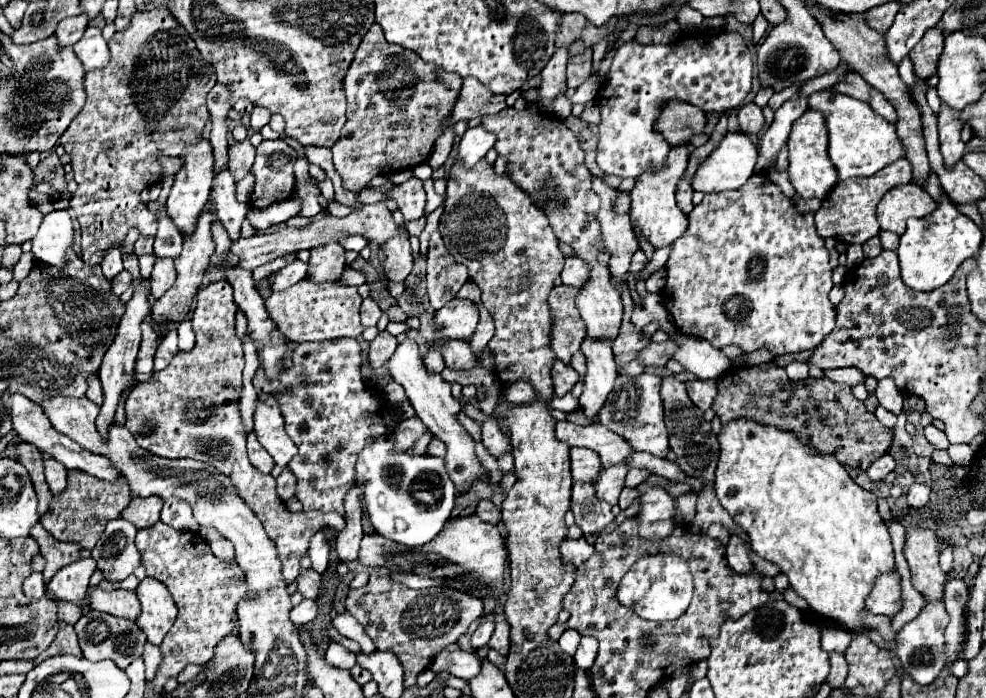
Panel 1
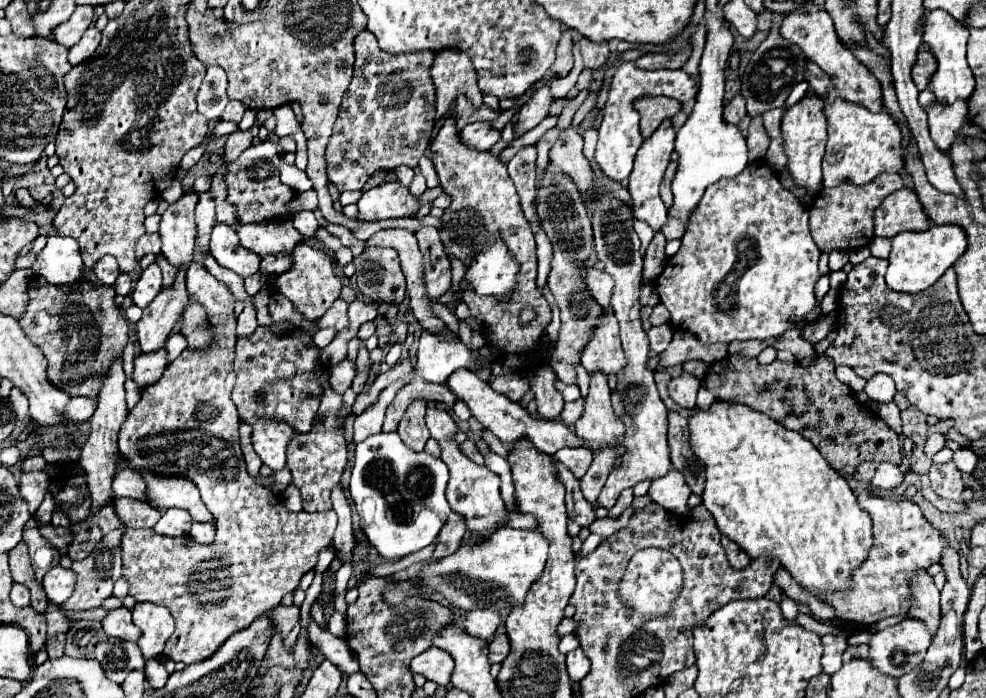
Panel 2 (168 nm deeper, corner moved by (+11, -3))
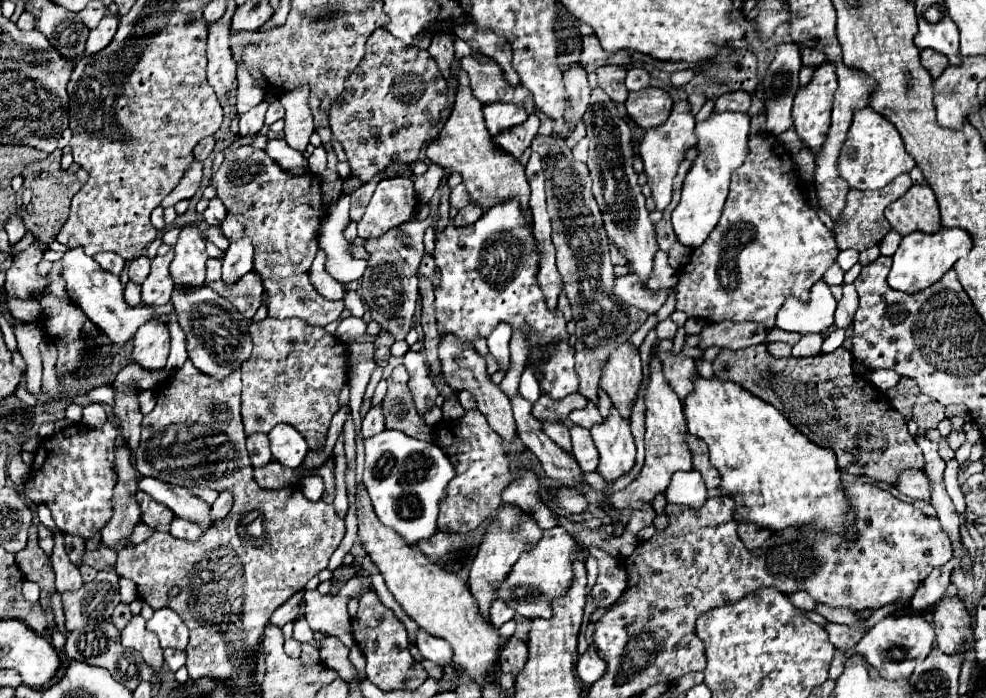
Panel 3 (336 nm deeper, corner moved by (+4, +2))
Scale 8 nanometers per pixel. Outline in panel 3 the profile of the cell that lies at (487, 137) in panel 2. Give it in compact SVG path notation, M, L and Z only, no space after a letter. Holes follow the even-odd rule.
M493 103L483 107L483 115L485 115L485 123L491 135L497 135L503 129L515 127L523 121L527 121L529 113L523 105L513 105L513 103Z

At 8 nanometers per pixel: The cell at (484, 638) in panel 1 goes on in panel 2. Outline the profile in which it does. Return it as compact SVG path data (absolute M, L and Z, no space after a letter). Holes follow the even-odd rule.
M472 610L466 614L466 622L464 628L470 636L474 638L492 638L496 628L500 624L500 614L492 612L492 610Z

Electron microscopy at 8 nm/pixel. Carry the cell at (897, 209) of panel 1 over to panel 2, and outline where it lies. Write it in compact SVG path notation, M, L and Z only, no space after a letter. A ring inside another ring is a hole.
M902 188L886 196L878 210L874 210L876 236L894 238L900 232L928 230L930 218L926 216L914 190Z

